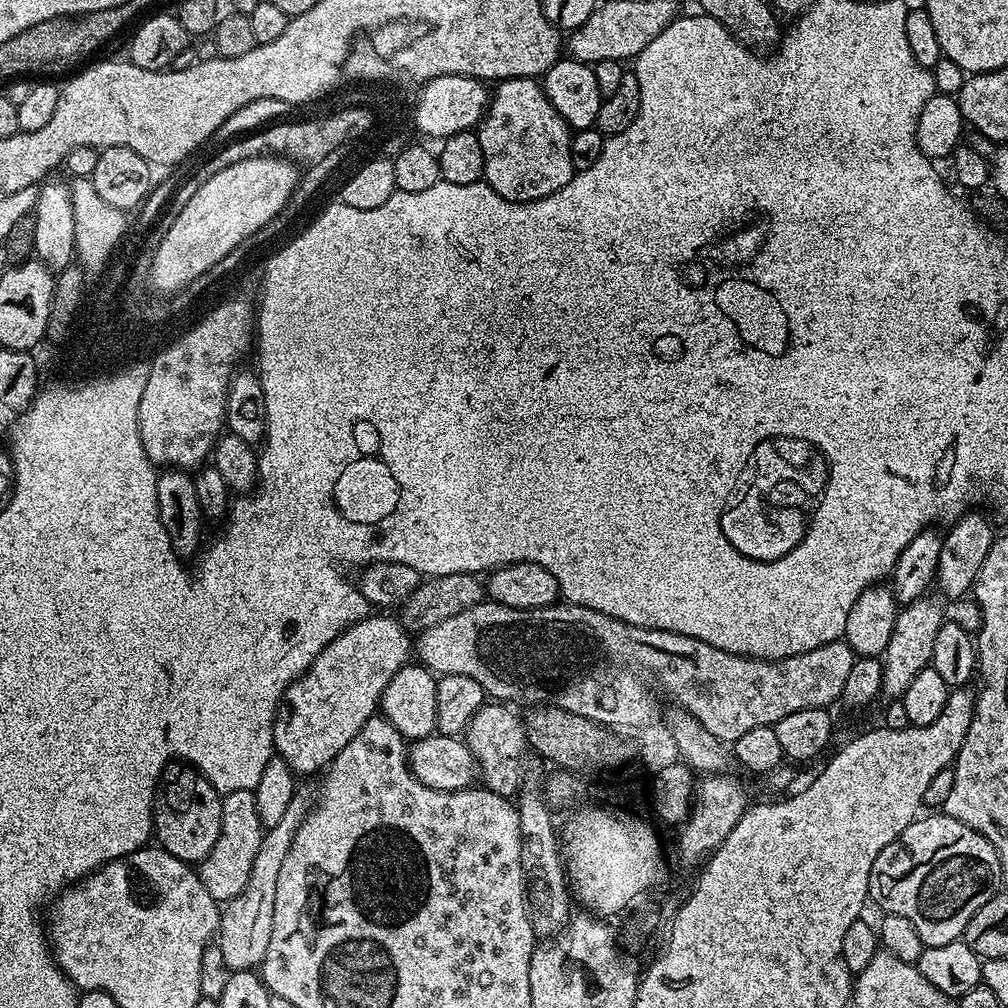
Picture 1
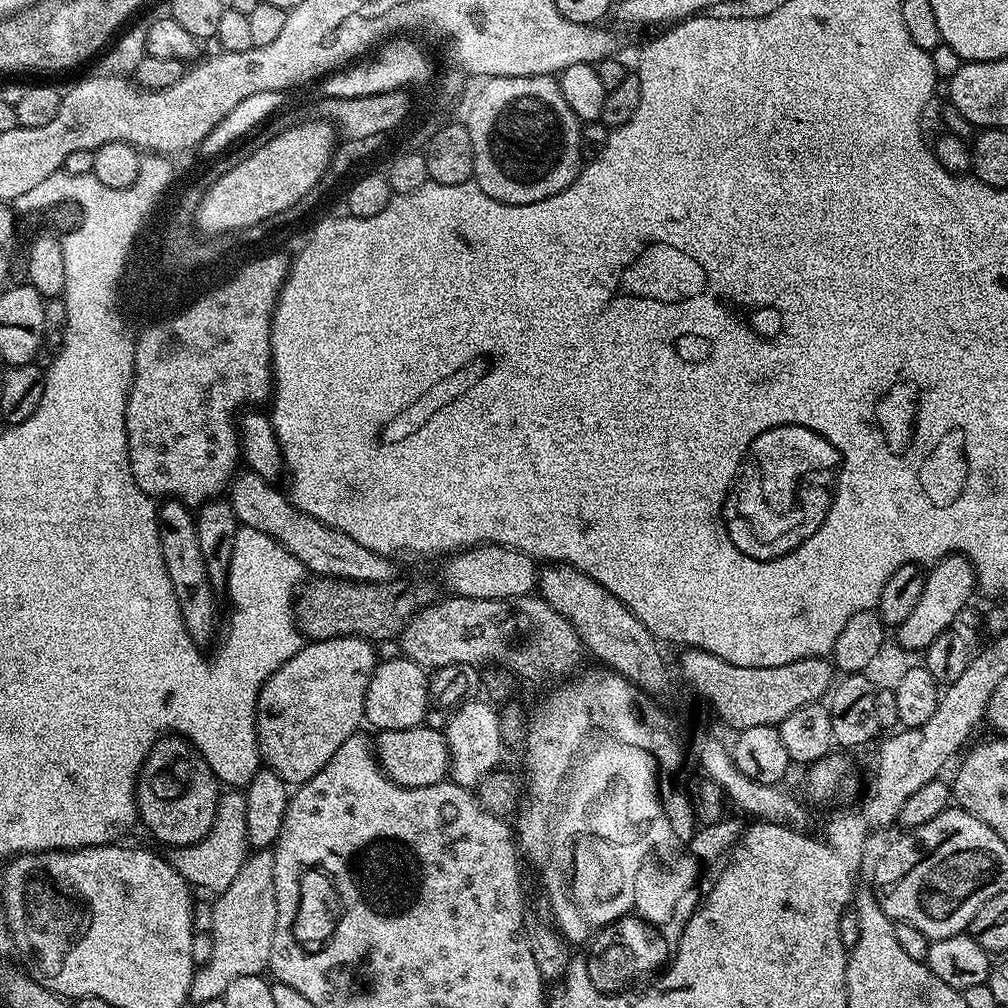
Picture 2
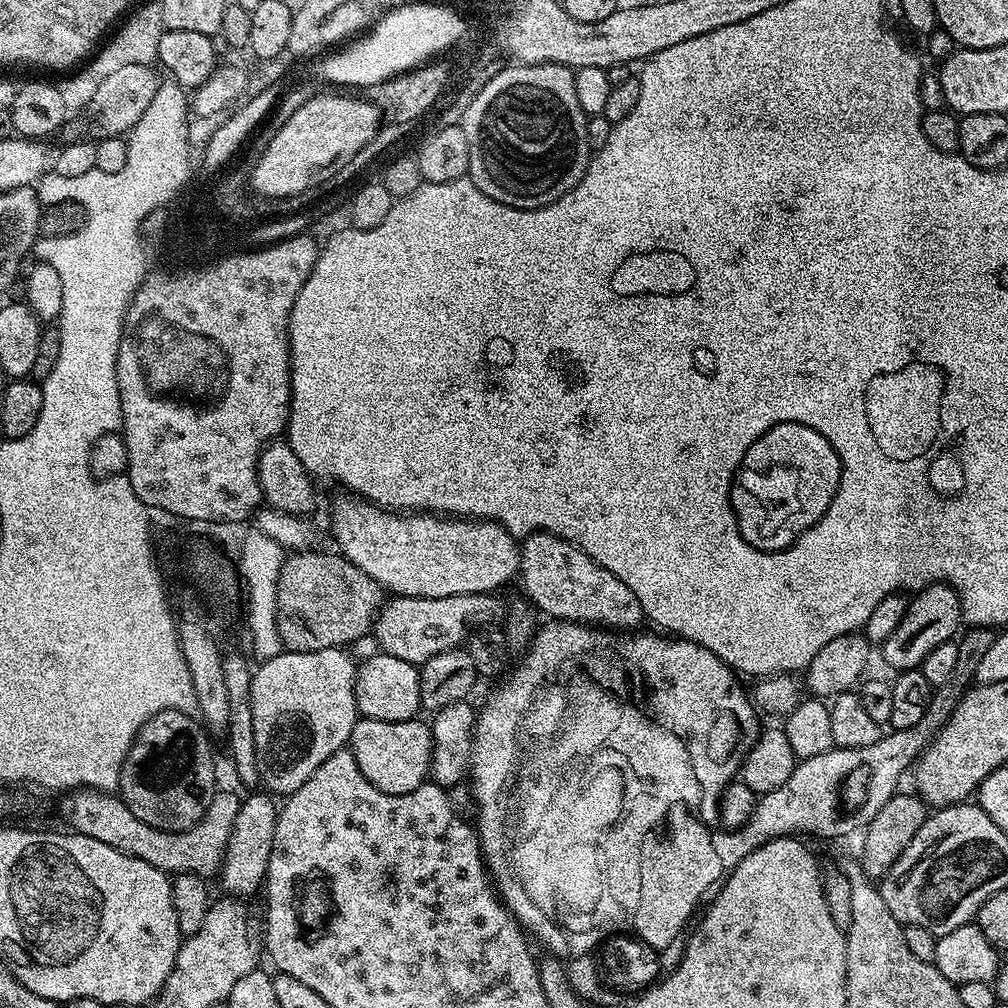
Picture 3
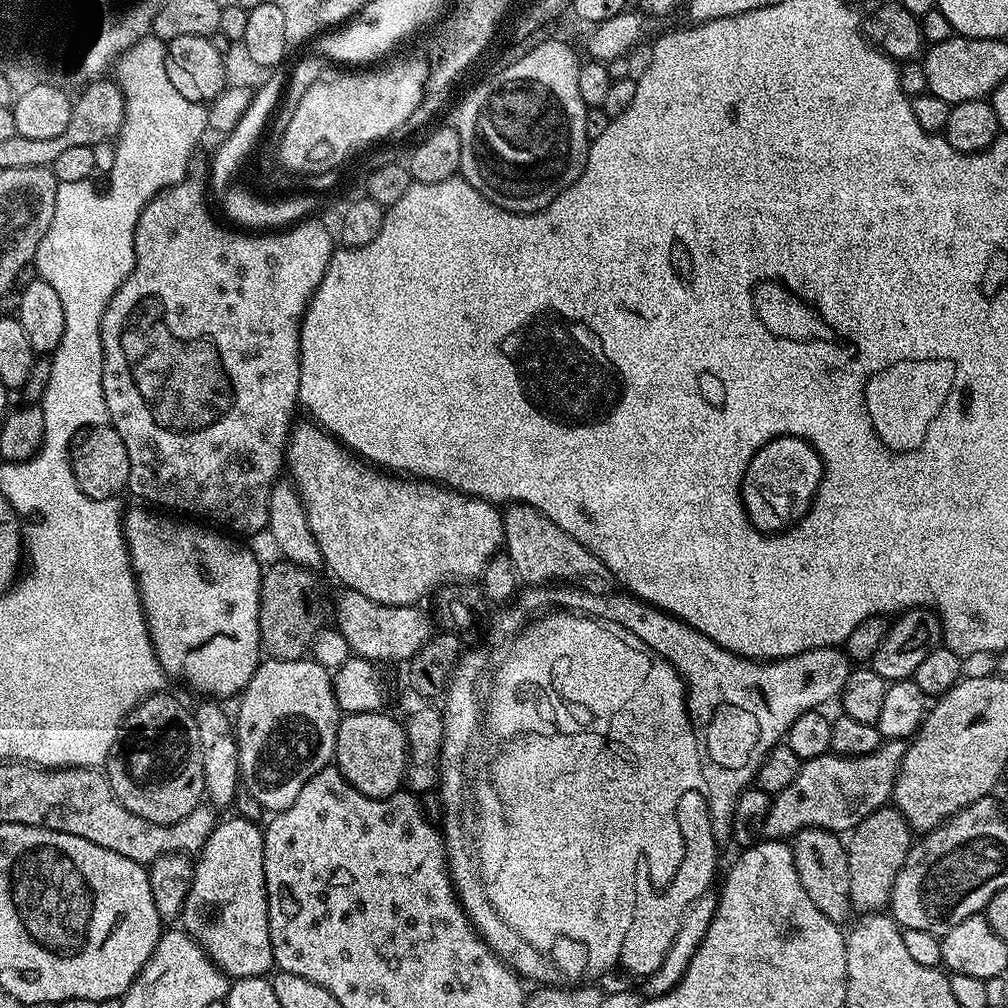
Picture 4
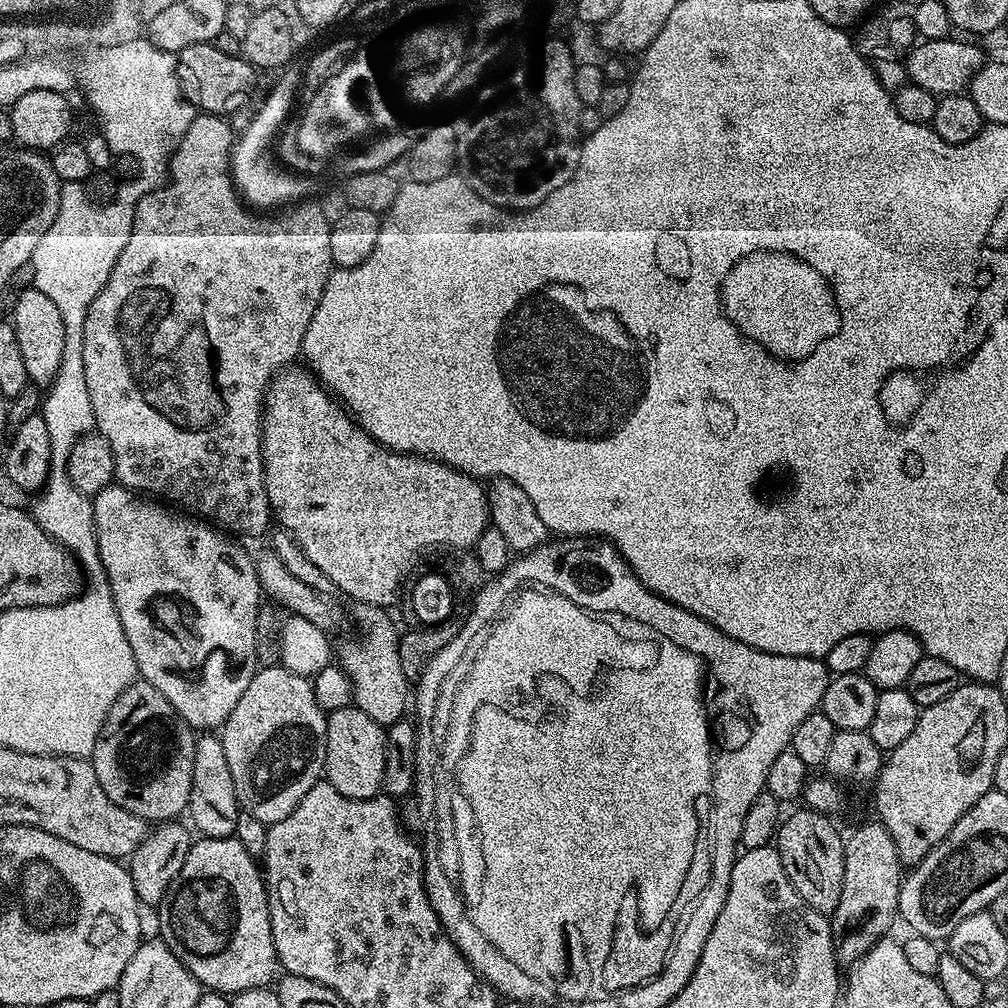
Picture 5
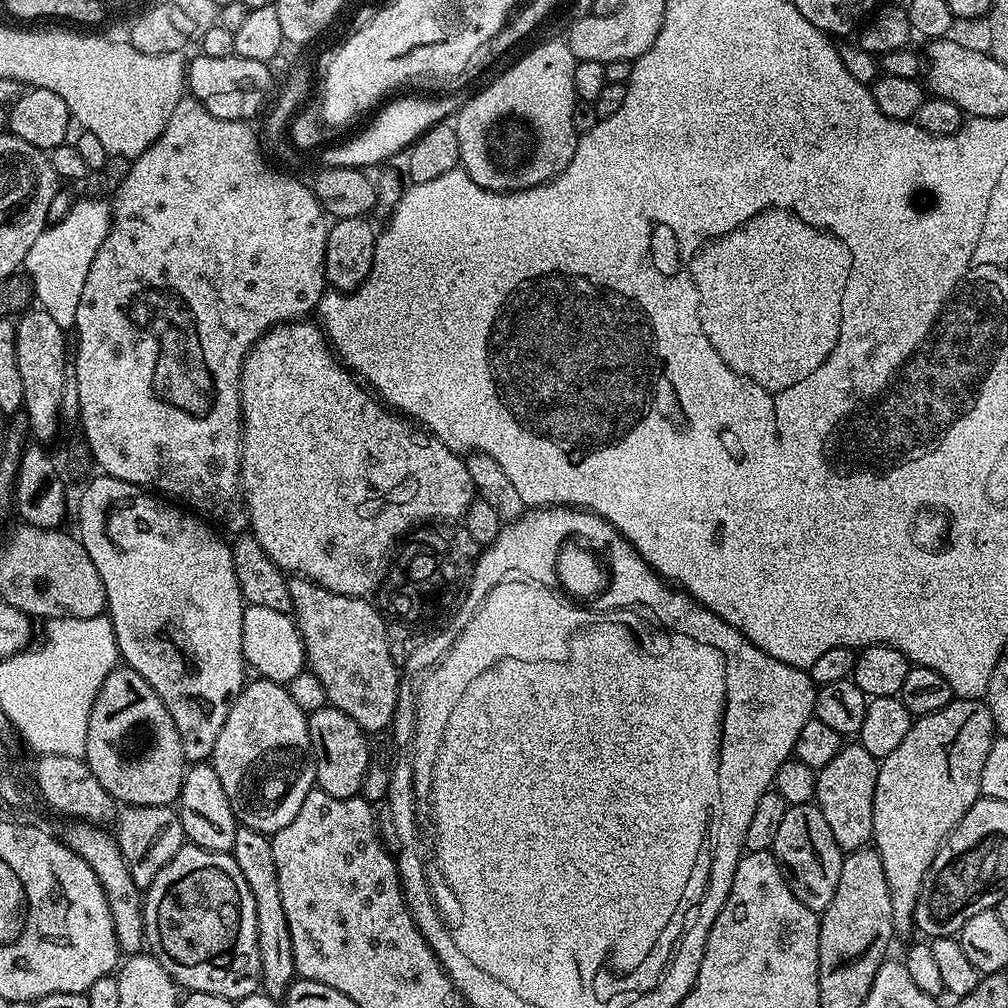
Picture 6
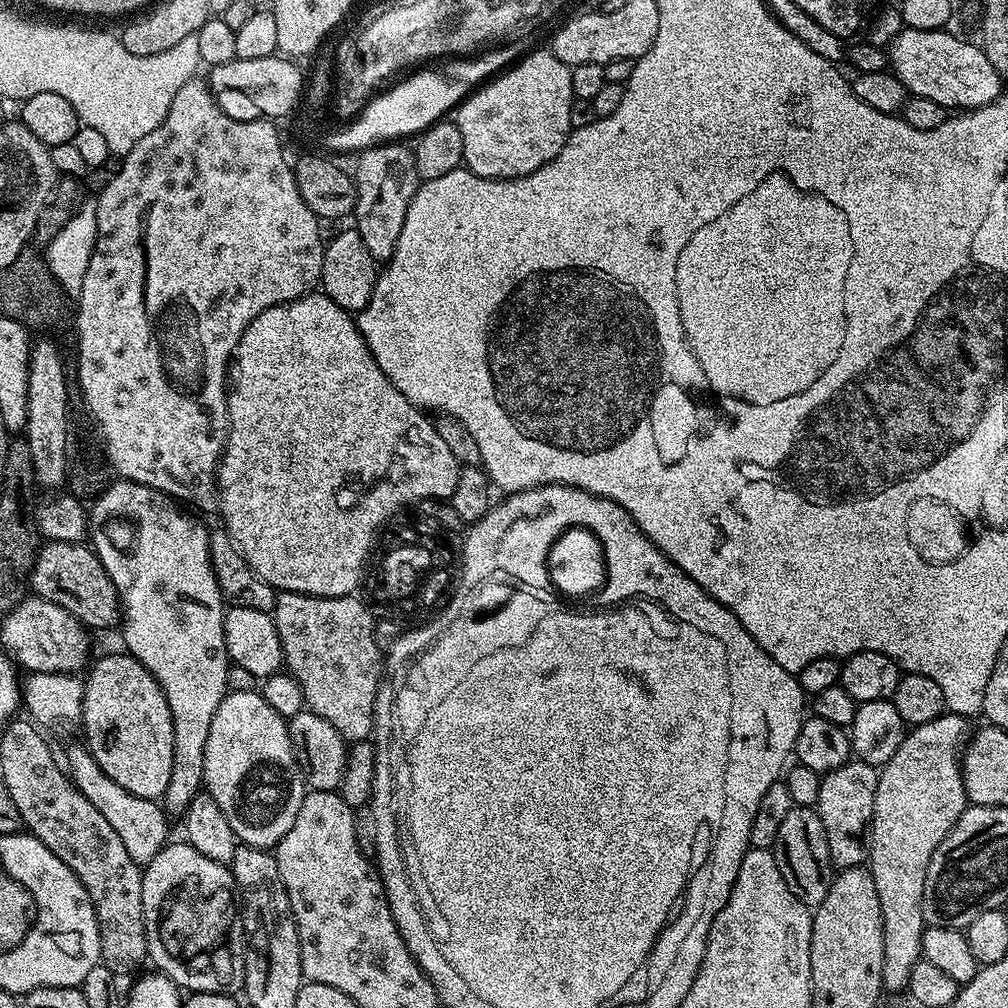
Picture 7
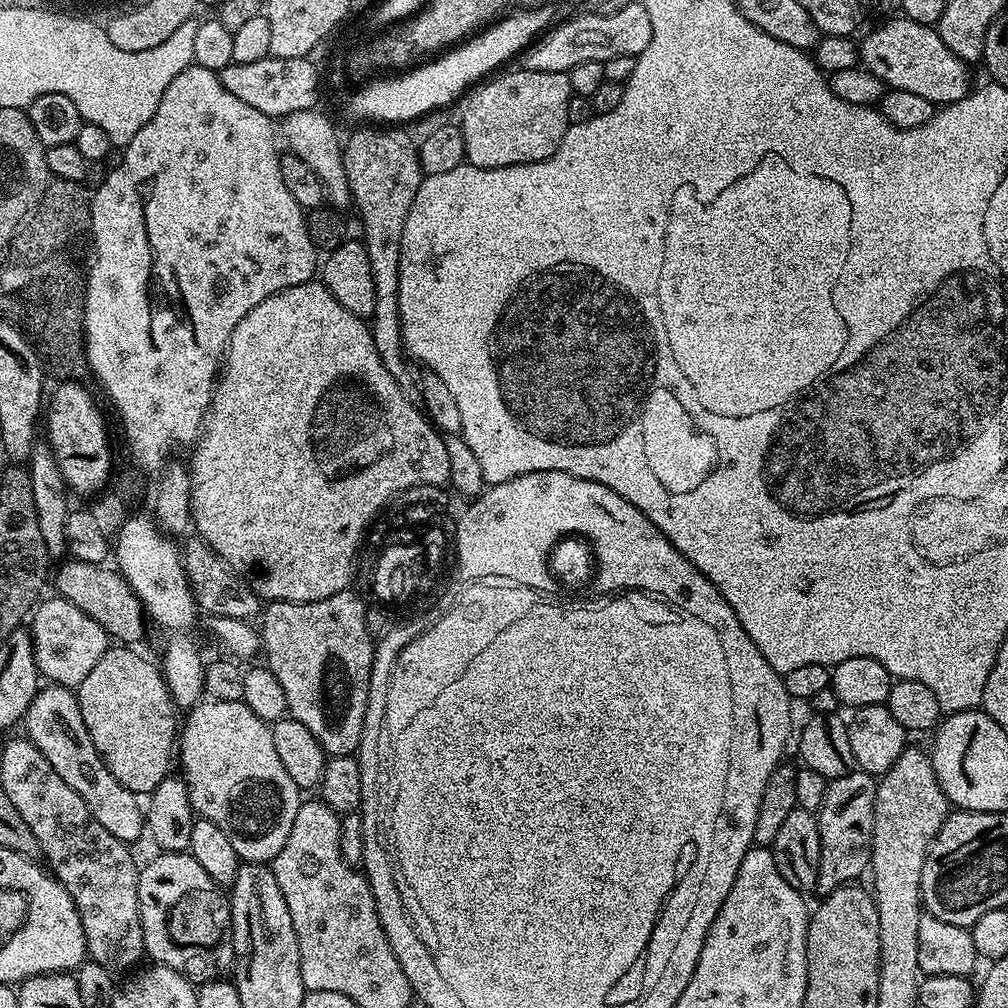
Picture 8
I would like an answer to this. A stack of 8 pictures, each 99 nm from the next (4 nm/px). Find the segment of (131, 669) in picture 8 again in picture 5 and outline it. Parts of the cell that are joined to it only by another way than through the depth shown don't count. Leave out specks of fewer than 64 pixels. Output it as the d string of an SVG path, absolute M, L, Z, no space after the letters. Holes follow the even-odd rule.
M140 678L114 702L90 759L110 802L145 822L172 822L188 806L197 739L160 691Z

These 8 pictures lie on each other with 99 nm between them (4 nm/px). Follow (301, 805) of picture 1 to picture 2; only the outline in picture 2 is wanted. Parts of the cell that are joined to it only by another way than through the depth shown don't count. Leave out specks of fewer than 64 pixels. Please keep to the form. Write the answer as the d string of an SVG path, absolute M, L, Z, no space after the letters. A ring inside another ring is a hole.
M256 850L248 857L248 861L242 866L242 870L238 870L238 878L234 878L234 882L227 888L225 892L219 893L215 897L212 904L212 933L214 934L214 954L210 958L208 964L201 964L197 967L196 975L192 978L190 986L190 1000L193 1005L200 1005L202 1002L210 1002L211 1000L221 999L226 990L226 986L230 986L230 982L234 982L237 978L243 976L259 976L268 967L268 959L270 958L270 946L274 942L274 926L276 925L276 915L278 914L278 906L274 898L274 851L272 850Z

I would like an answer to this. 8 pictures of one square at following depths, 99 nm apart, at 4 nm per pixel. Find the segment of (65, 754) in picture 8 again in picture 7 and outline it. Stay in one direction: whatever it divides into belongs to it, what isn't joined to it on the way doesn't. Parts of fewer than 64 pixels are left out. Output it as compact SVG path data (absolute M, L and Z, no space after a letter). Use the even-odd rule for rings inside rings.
M77 742L69 746L66 772L75 788L110 822L112 829L122 838L127 853L136 864L147 866L164 849L164 845L169 843L168 822L164 818L165 809L157 801L138 798L138 794L130 794L130 790L122 790L118 782L106 778L106 774L102 774L102 766L94 762L94 758L83 743Z

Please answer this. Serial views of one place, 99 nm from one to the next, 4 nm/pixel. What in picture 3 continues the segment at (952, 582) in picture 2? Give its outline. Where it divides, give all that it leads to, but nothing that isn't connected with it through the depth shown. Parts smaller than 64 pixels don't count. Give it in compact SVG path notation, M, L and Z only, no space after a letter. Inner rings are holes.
M932 584L911 597L907 614L902 622L898 622L894 634L890 634L890 638L883 642L884 660L890 667L896 668L897 673L919 669L926 654L930 654L934 646L942 646L942 642L953 639L961 628L958 594L949 584Z

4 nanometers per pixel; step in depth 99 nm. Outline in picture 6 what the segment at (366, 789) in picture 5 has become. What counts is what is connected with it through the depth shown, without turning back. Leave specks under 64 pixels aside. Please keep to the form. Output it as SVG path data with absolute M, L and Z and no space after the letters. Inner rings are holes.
M325 706L308 713L308 729L312 743L312 756L316 760L315 787L334 798L349 800L351 796L360 796L362 778L366 778L368 765L369 737L342 710Z

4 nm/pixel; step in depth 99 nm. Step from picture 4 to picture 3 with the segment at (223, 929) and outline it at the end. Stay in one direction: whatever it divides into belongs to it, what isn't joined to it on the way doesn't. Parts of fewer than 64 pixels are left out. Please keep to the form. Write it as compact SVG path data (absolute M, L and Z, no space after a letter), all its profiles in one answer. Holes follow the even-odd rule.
M260 790L253 791L241 799L238 818L234 818L232 837L228 843L228 849L224 852L224 863L220 865L218 873L220 884L228 891L225 893L229 897L246 898L244 896L254 895L259 888L261 891L268 874L270 850L274 846L277 811L277 801Z

